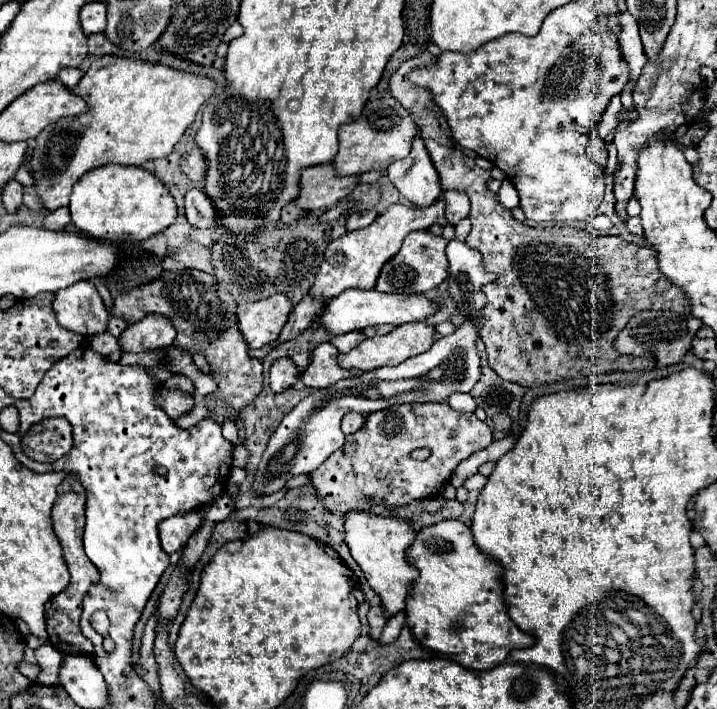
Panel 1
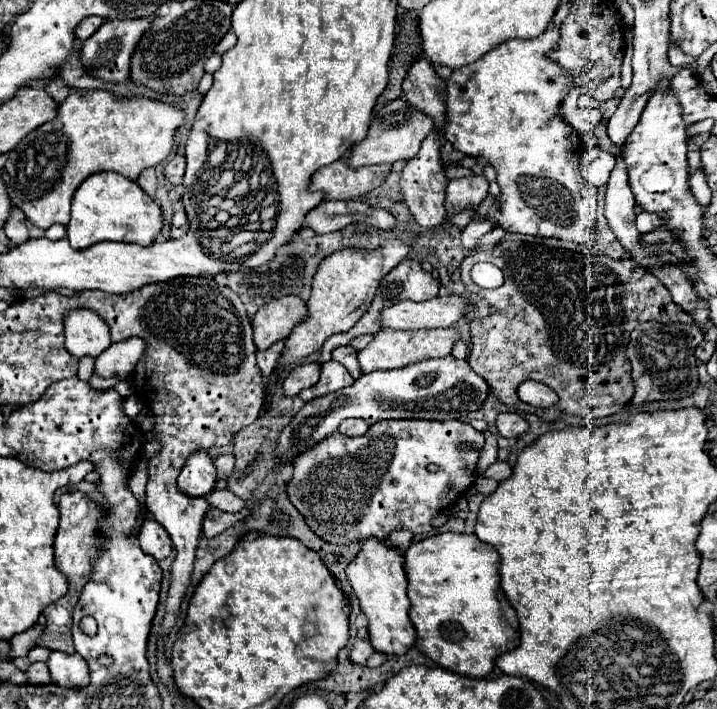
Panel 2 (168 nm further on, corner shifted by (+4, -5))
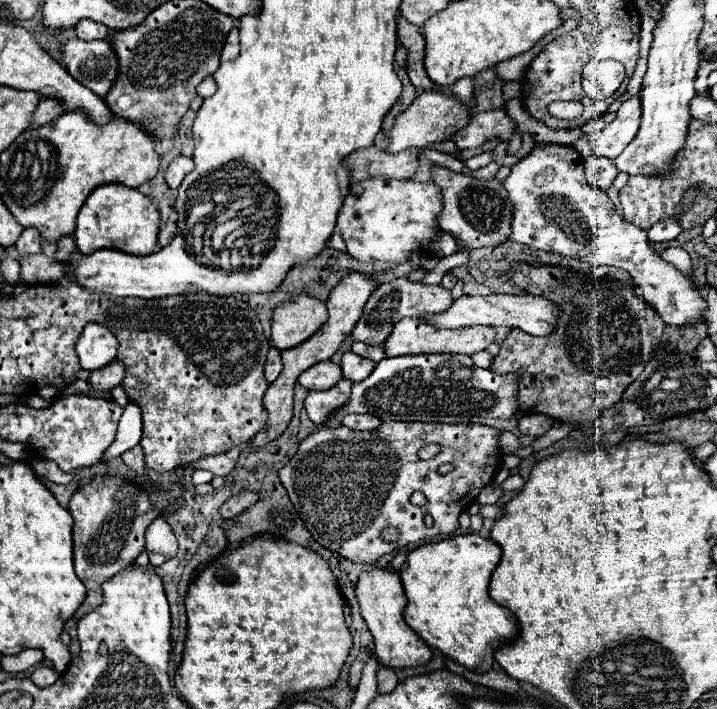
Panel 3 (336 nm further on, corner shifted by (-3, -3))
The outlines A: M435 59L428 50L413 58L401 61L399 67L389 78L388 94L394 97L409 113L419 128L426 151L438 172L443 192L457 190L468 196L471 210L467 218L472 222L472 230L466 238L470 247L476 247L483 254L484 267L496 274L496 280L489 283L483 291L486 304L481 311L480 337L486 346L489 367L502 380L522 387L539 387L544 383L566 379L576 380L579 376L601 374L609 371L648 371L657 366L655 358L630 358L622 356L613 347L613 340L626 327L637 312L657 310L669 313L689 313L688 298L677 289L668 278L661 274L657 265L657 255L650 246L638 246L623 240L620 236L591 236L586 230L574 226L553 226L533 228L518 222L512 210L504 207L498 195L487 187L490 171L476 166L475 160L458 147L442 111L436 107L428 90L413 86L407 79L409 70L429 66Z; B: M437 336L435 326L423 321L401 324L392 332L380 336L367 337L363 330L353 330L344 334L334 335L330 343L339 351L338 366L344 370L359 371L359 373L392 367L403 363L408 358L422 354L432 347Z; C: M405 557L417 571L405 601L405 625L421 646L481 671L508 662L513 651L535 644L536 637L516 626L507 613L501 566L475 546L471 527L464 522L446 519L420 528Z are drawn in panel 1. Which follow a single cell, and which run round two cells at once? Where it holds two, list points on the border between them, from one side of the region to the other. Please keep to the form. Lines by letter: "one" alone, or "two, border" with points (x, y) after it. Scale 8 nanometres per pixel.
A: one
B: two, border (367, 337), (347, 351), (339, 353)
C: one

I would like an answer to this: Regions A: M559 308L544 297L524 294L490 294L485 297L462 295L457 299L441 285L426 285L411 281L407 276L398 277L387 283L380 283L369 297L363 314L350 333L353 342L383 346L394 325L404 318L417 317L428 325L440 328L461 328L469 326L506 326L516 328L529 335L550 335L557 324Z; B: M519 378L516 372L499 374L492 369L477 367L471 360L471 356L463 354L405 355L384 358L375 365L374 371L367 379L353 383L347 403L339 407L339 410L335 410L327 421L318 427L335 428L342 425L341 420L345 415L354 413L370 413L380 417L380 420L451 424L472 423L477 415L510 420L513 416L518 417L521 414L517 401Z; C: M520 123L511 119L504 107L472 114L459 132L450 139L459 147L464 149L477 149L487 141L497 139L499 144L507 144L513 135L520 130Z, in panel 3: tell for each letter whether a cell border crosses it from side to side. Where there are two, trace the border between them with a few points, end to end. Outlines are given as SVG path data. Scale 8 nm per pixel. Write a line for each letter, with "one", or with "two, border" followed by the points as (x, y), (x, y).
A: two, border (454, 299), (444, 310), (435, 313), (427, 312), (421, 317)
B: one
C: one

